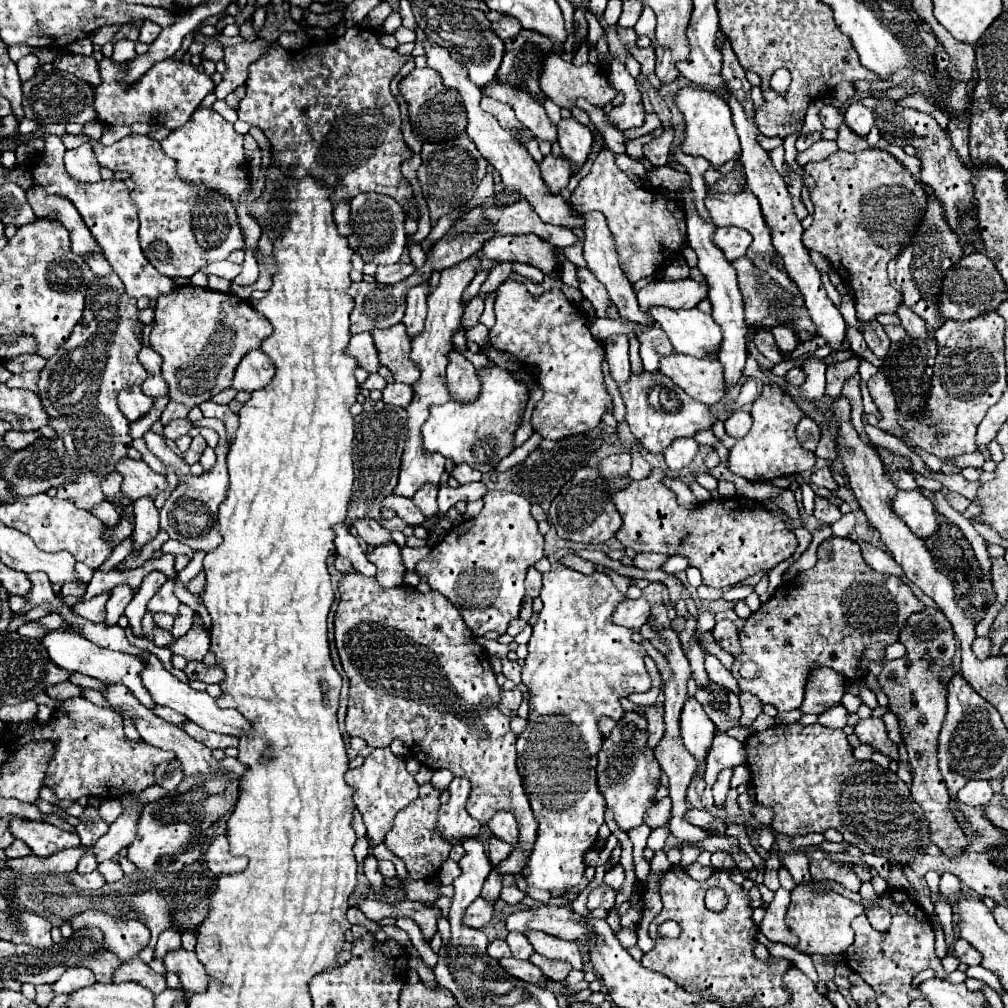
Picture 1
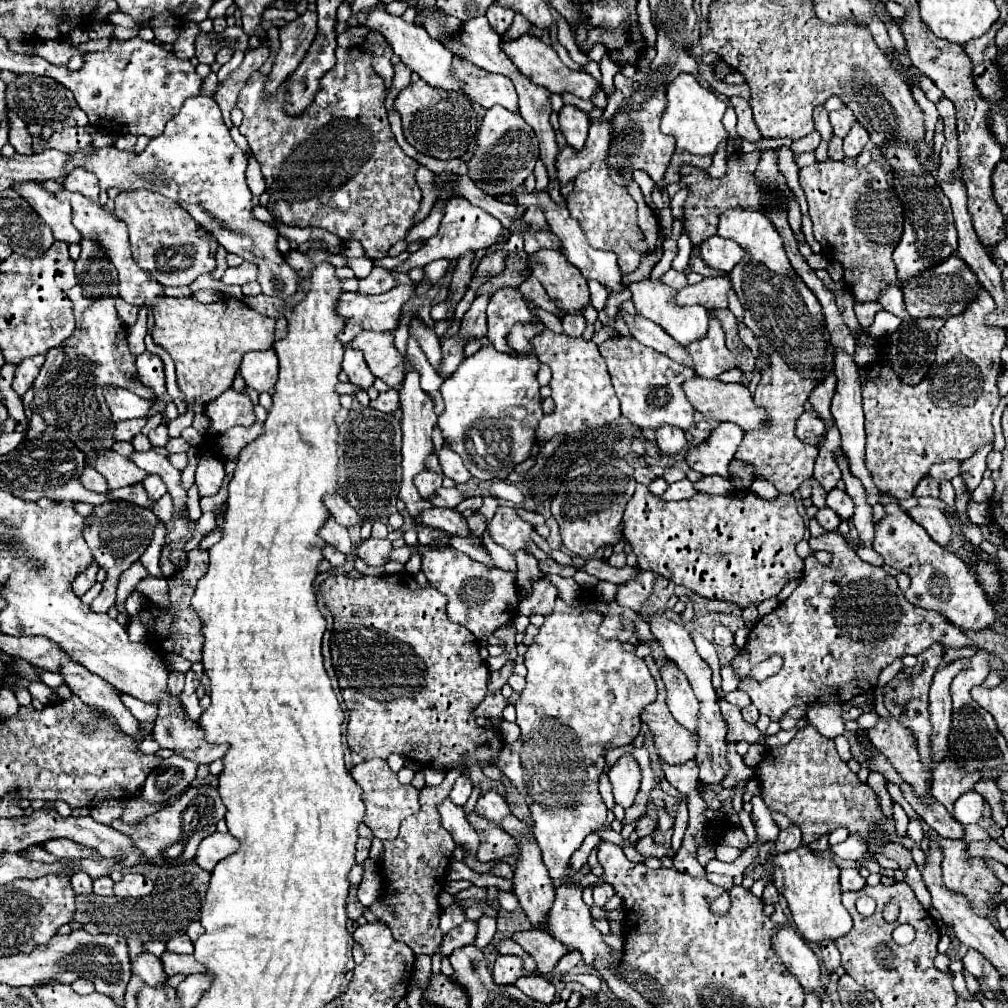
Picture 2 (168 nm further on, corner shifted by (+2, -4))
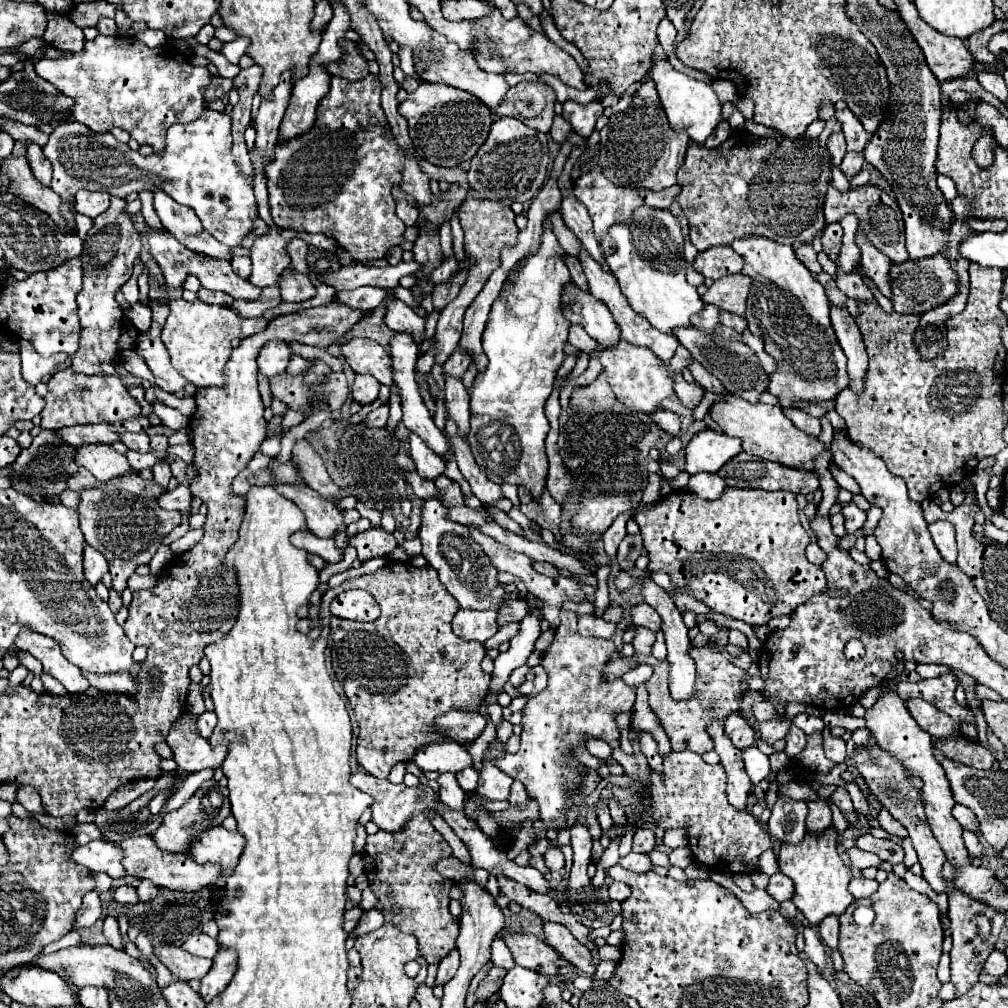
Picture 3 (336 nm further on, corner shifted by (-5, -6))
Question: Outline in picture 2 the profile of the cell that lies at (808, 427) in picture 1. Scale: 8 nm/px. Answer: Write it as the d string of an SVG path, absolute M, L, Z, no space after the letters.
M802 413L796 421L796 435L802 443L818 445L824 433L824 421L818 417L812 417L808 413Z

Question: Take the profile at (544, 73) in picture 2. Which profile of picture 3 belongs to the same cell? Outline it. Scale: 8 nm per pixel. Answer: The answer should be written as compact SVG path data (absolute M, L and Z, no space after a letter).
M493 9L487 17L473 19L473 57L479 65L479 69L489 73L551 73L559 77L565 85L575 89L585 89L583 71L575 63L575 59L559 49L555 43L551 43L545 33L529 29L519 17L505 19L499 9Z

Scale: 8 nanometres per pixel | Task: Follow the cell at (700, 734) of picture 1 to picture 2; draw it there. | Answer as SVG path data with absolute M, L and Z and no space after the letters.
M668 661L662 669L662 681L666 685L666 705L672 717L686 729L698 731L698 699L690 689L690 683L682 671Z

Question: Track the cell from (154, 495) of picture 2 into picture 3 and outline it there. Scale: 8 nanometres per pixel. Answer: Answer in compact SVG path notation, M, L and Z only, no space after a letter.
M159 461L155 467L153 467L153 479L161 485L161 487L167 487L169 485L169 479L171 479L171 469L165 461Z

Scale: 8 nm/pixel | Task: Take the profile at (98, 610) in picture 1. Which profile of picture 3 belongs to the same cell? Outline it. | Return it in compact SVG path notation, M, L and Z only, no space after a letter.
M129 471L117 479L101 483L95 489L83 489L79 493L79 521L85 541L95 547L109 561L109 573L113 577L113 589L123 591L127 579L135 573L137 565L151 561L159 549L165 535L169 535L177 525L181 525L179 511L165 511L159 507L157 499L165 489L153 479L145 481L137 471Z

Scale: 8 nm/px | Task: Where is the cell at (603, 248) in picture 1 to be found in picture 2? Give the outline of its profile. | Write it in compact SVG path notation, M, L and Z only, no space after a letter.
M620 309L618 313L620 313L622 319L626 321L632 337L634 337L636 341L640 341L640 343L646 345L646 347L652 347L652 349L668 355L670 359L674 359L674 361L678 361L678 363L686 361L686 347L682 347L682 345L678 345L674 339L670 339L668 333L664 333L656 323L652 323L652 321L640 317L640 315L630 315L630 313L626 313L624 309Z

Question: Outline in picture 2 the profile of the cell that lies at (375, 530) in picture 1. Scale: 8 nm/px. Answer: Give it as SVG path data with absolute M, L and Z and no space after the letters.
M334 495L334 497L326 497L326 507L330 509L332 517L344 525L344 527L354 527L354 525L360 525L362 519L360 515L346 503L346 499L342 495Z

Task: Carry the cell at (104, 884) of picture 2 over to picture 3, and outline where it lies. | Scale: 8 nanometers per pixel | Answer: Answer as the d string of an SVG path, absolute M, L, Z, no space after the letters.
M123 885L123 887L119 887L119 889L115 889L113 891L113 897L115 897L115 901L119 901L119 903L139 903L139 895L137 895L137 891L135 891L135 887L131 887L131 885Z

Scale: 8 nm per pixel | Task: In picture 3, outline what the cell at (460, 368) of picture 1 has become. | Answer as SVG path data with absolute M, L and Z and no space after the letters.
M387 299L387 313L385 313L385 325L391 329L391 331L409 331L415 339L417 339L417 345L423 343L423 331L425 331L425 319L419 317L407 303L399 301L399 299Z

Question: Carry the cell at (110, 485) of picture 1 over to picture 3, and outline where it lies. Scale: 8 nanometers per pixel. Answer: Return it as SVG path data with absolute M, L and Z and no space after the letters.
M83 467L75 475L71 475L71 479L67 479L67 487L73 491L81 491L85 487L97 487L97 485L99 485L99 481Z

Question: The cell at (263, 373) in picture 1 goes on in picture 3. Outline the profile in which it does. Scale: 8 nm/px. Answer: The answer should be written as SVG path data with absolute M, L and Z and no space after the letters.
M269 341L265 343L265 347L261 349L259 357L257 357L257 365L259 371L265 373L267 377L275 377L285 373L287 365L291 359L291 347L285 341Z

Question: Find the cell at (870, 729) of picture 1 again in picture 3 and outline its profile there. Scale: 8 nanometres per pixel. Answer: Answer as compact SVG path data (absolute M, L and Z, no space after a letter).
M963 831L963 841L965 841L965 847L967 847L971 857L977 857L977 859L983 857L983 845L981 845L981 841L979 841L979 837L975 833Z

